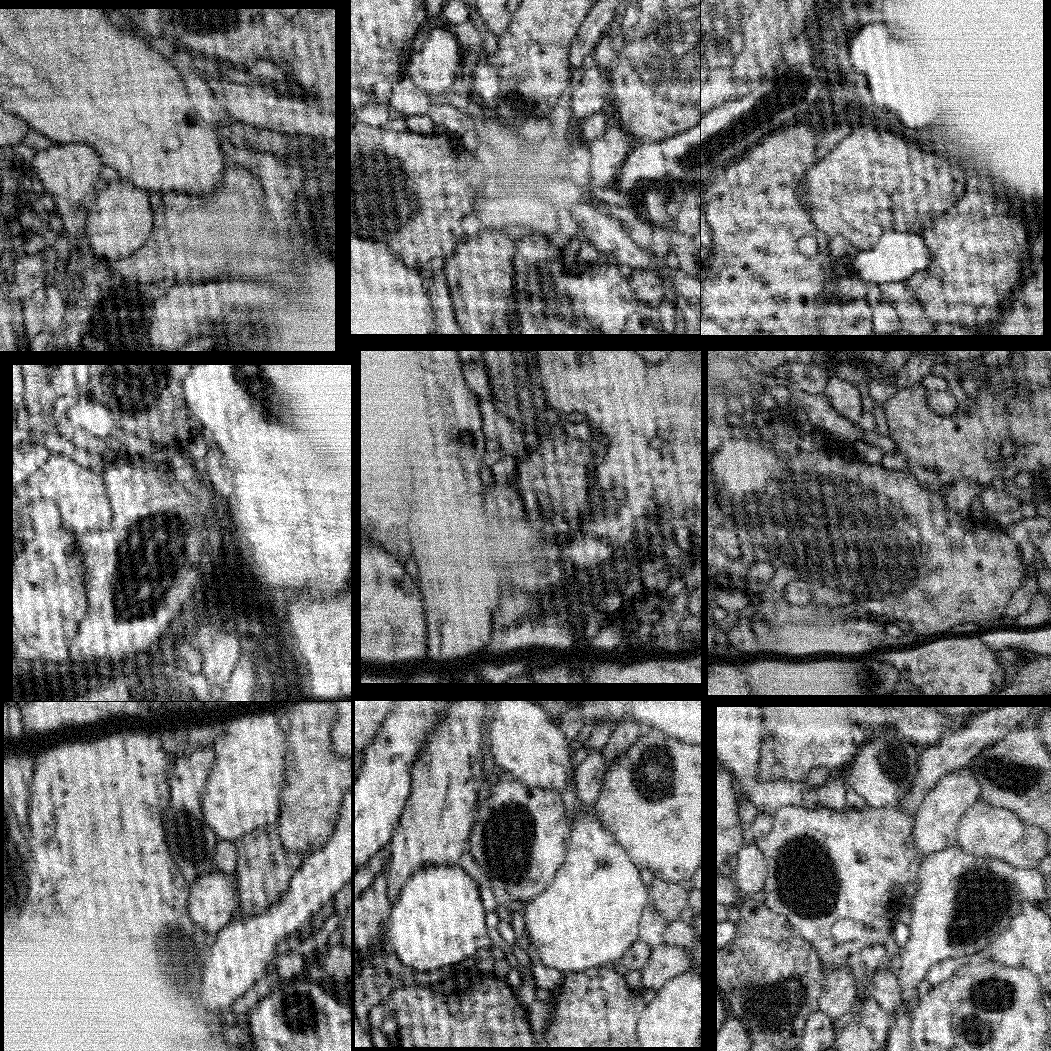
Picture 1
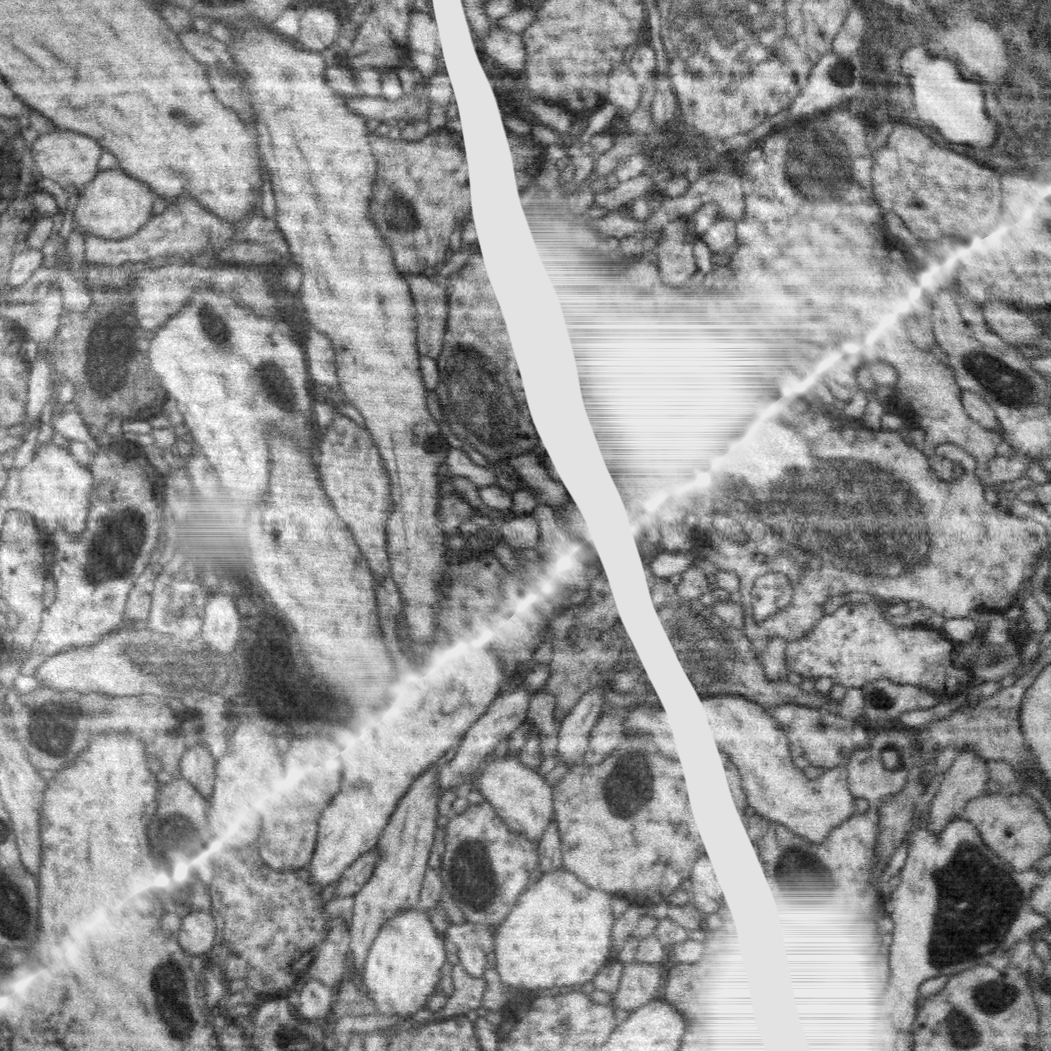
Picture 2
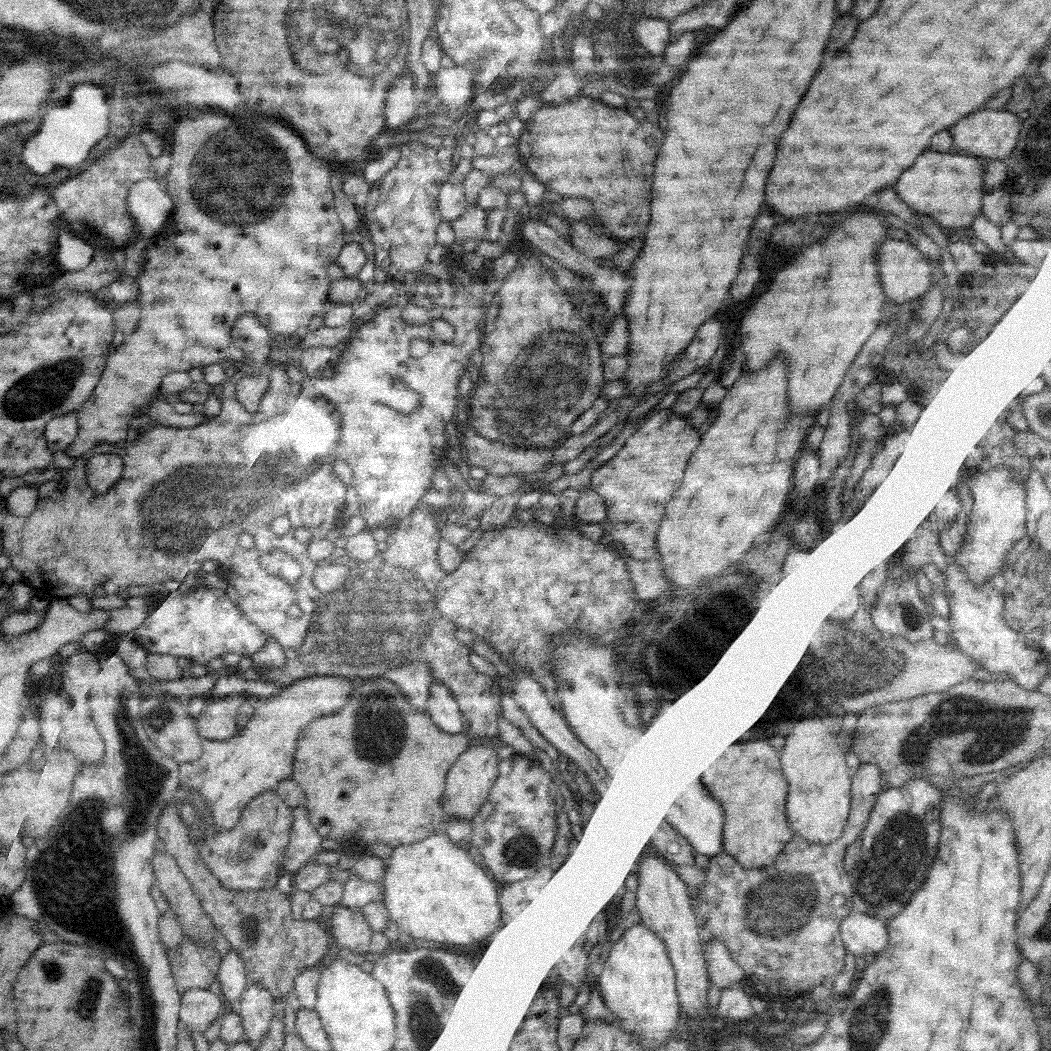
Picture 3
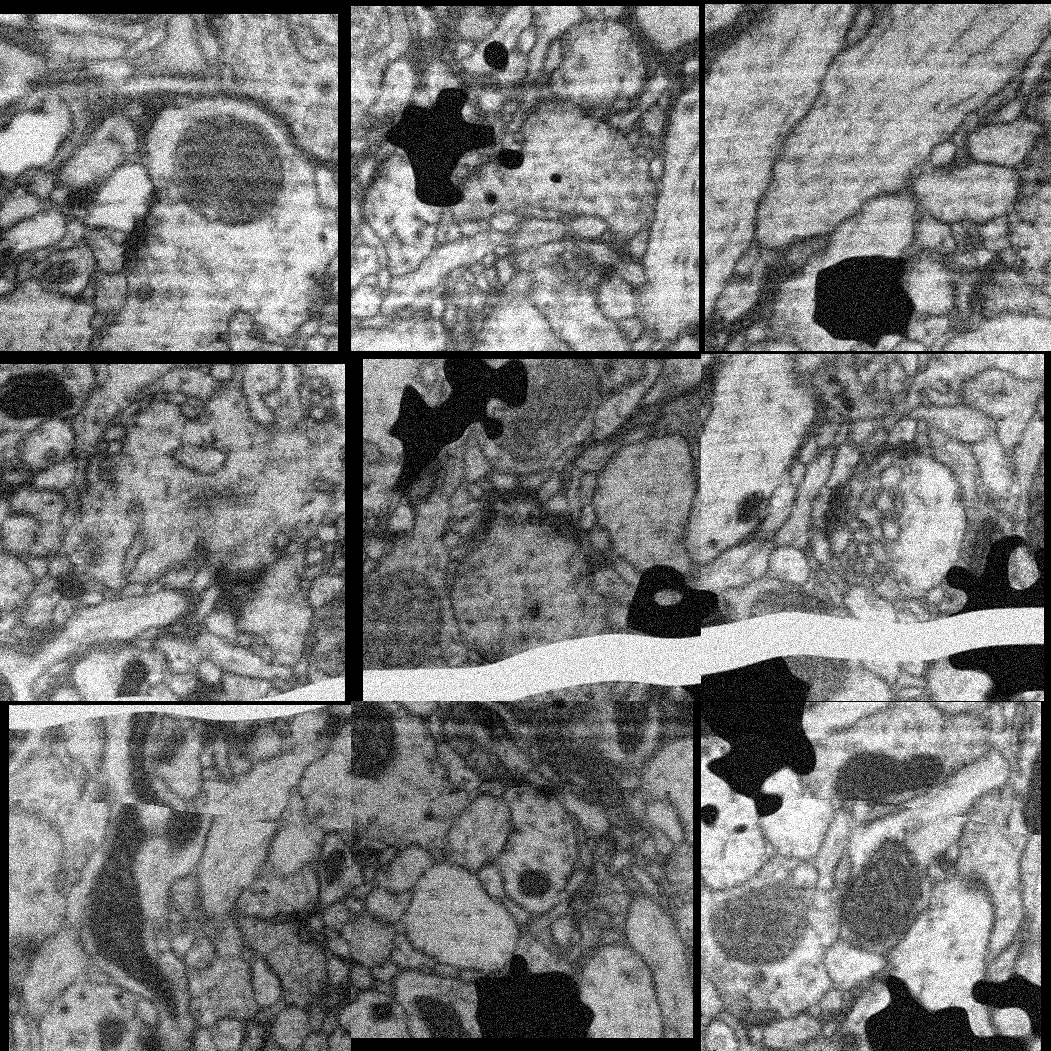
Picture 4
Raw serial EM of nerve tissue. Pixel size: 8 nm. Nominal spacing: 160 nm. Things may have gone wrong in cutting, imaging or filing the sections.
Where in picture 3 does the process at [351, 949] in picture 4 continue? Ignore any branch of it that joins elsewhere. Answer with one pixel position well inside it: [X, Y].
[349, 929]

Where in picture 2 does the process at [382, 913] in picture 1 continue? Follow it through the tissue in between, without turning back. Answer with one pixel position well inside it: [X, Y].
[327, 966]

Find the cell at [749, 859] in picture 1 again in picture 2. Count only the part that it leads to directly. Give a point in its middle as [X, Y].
[706, 886]

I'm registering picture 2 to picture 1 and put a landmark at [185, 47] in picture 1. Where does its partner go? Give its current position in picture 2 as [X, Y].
[201, 32]

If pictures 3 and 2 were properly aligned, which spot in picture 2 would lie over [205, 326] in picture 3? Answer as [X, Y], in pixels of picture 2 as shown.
[861, 316]

